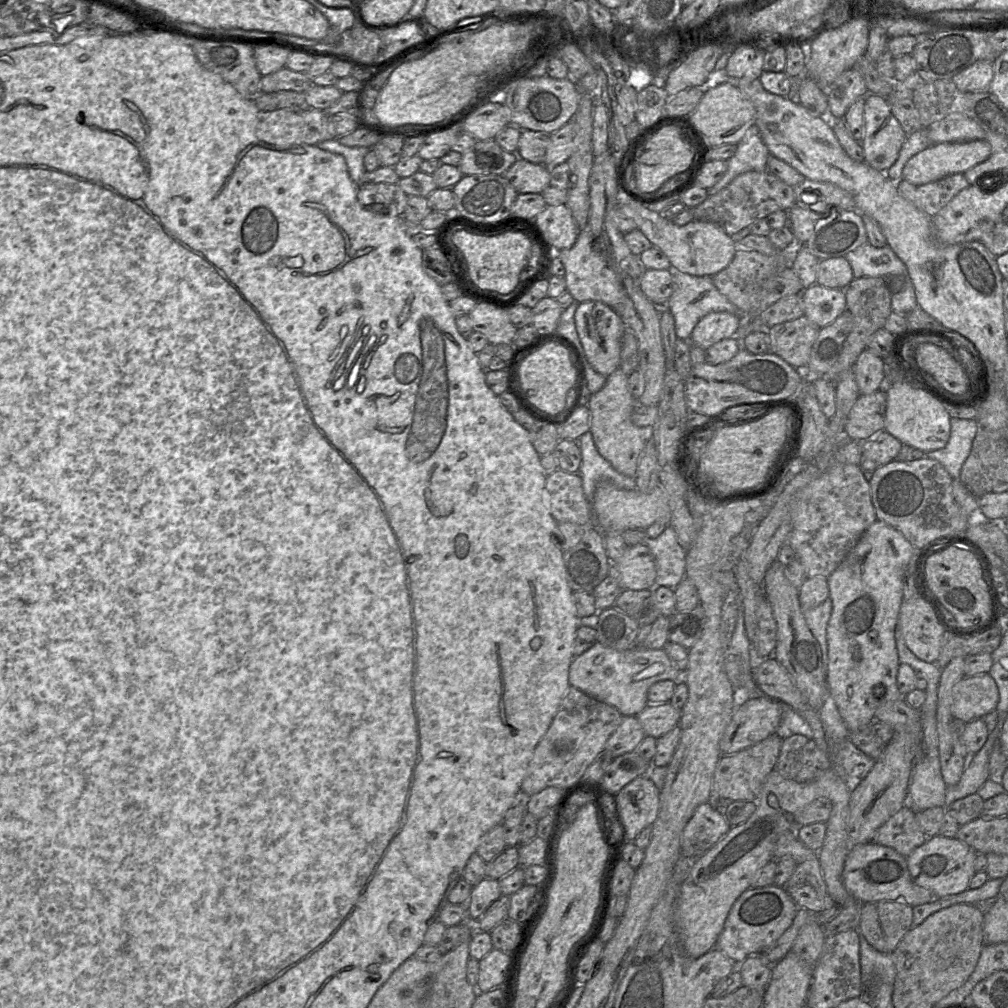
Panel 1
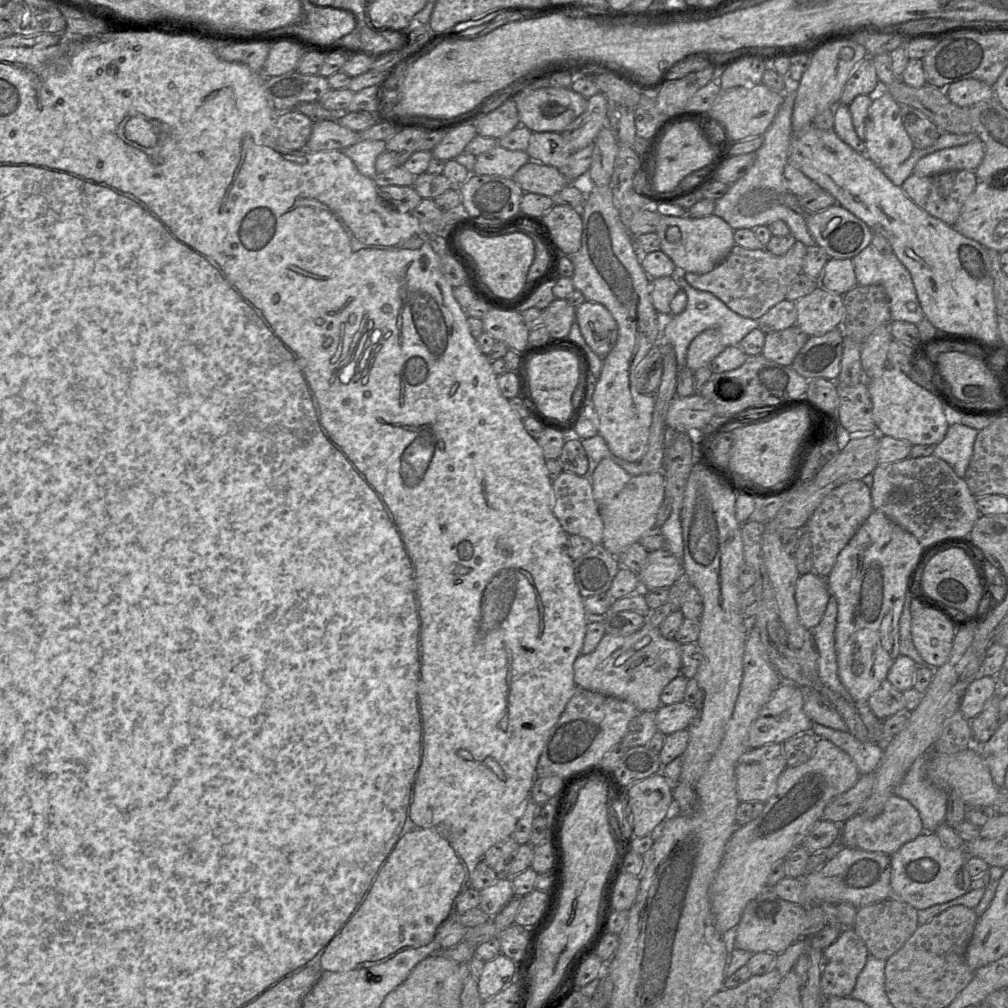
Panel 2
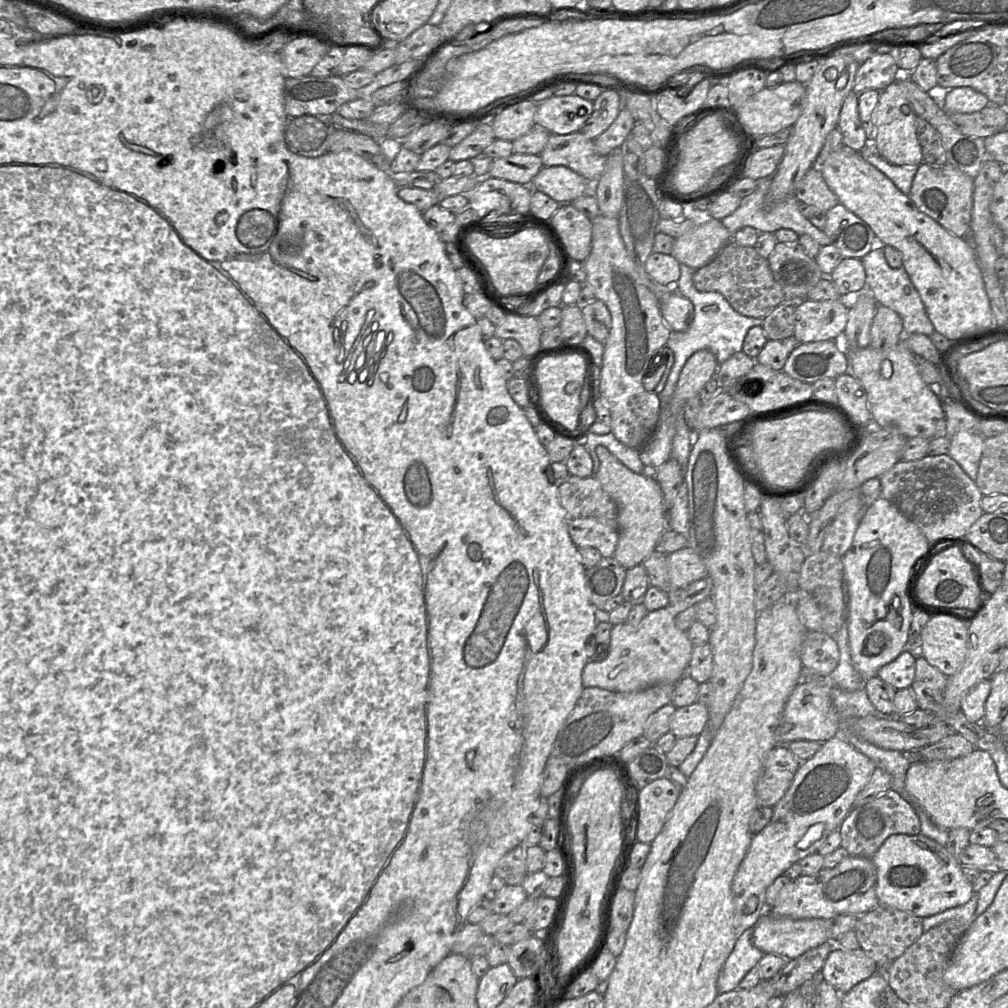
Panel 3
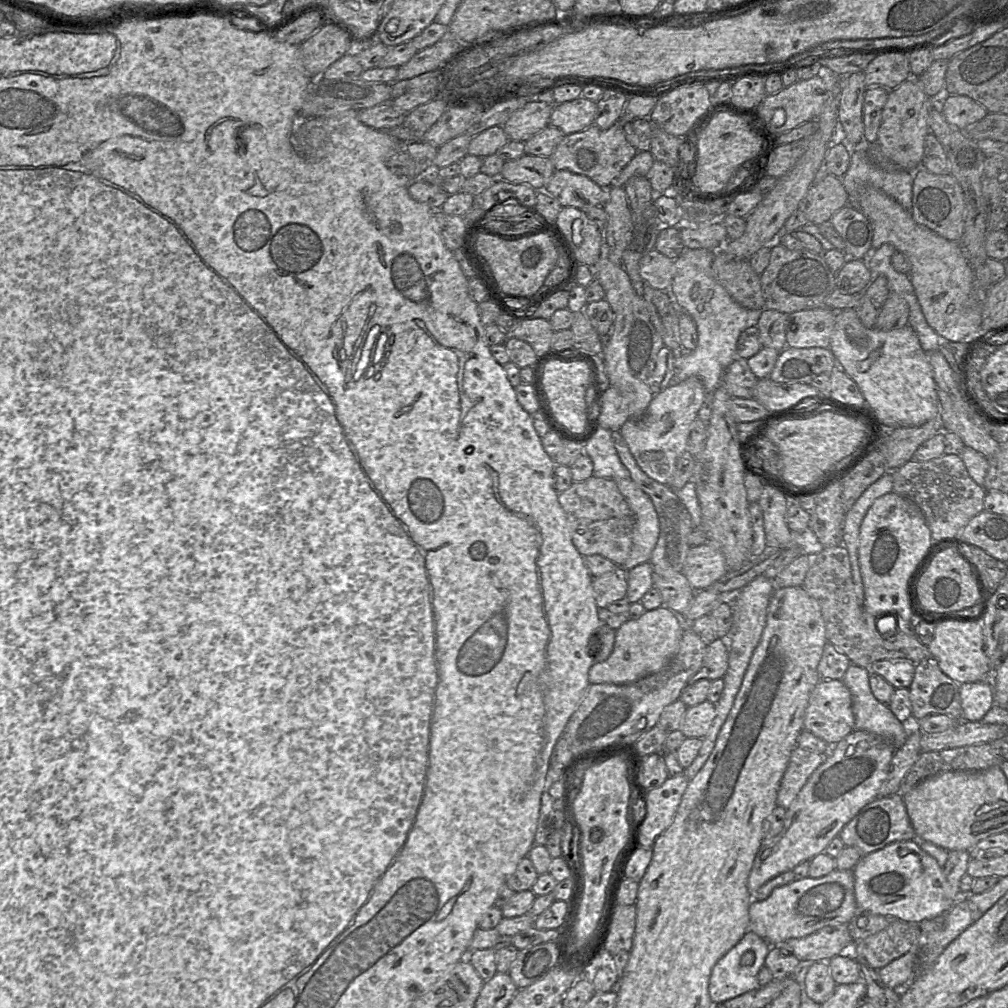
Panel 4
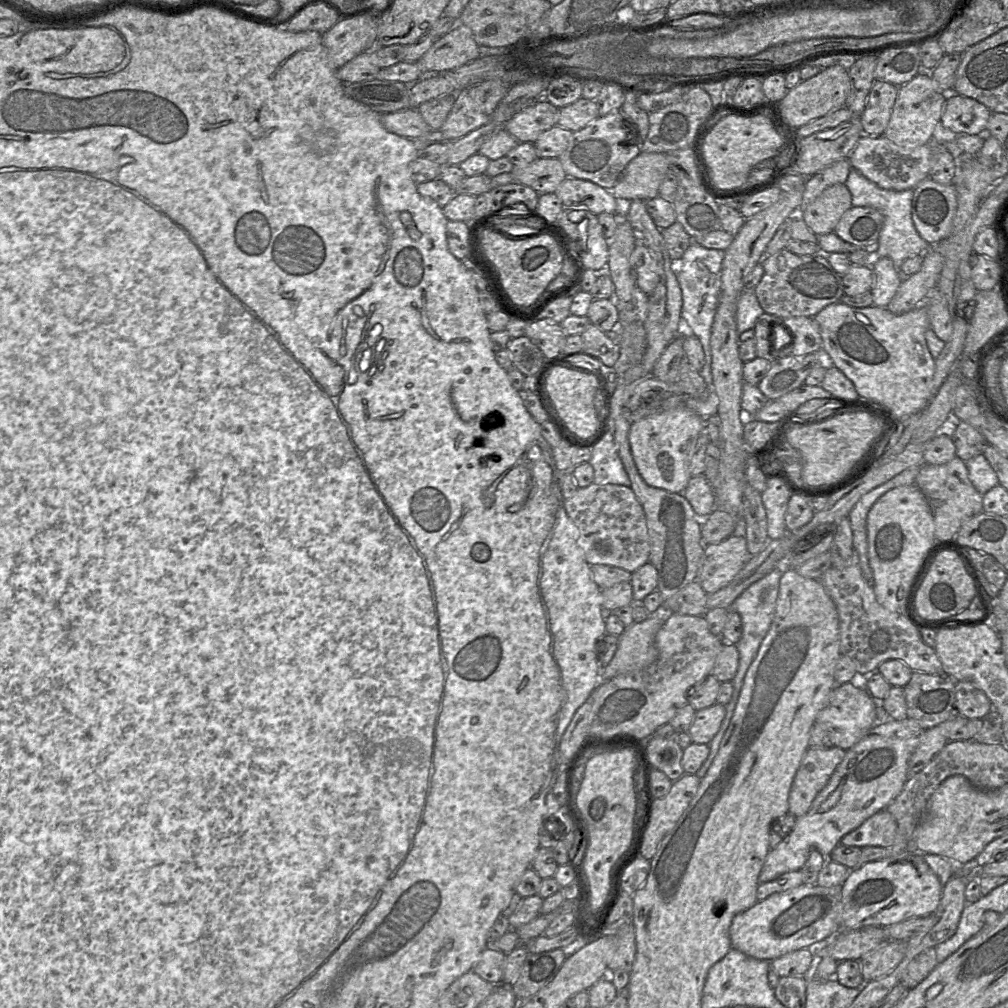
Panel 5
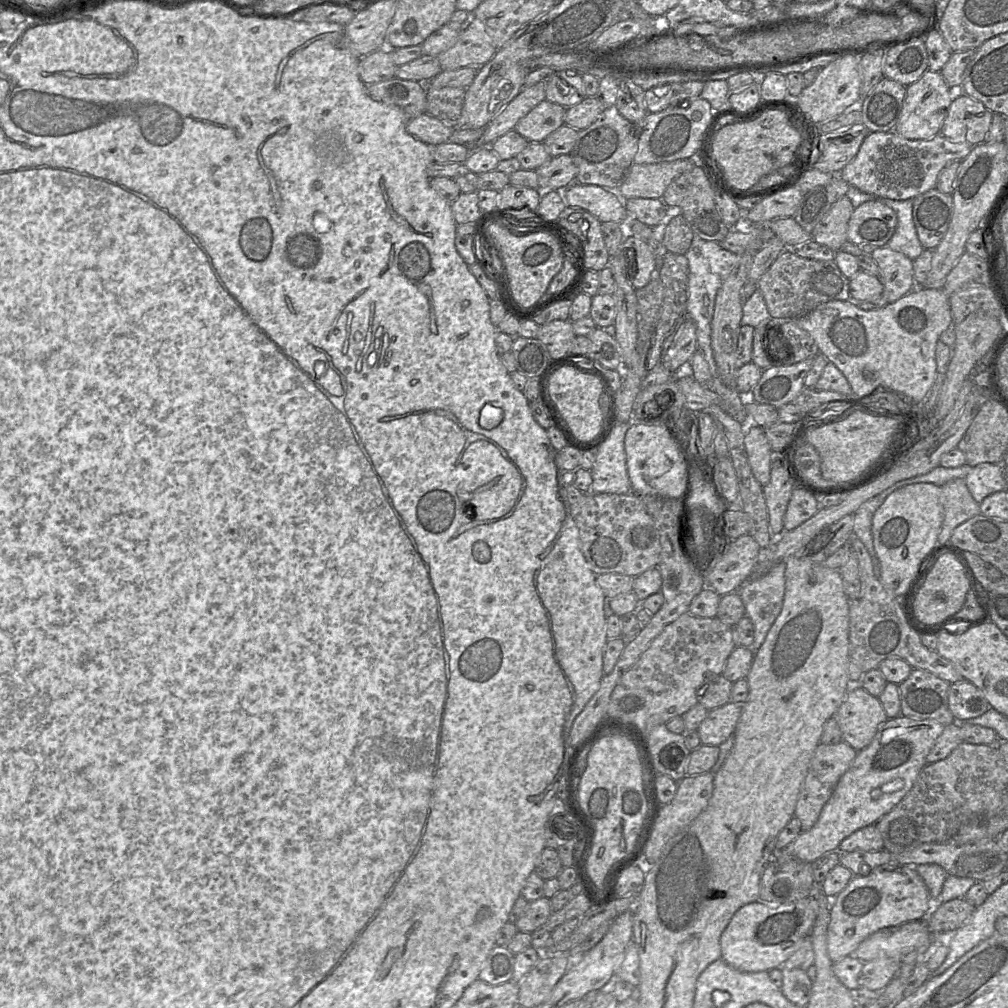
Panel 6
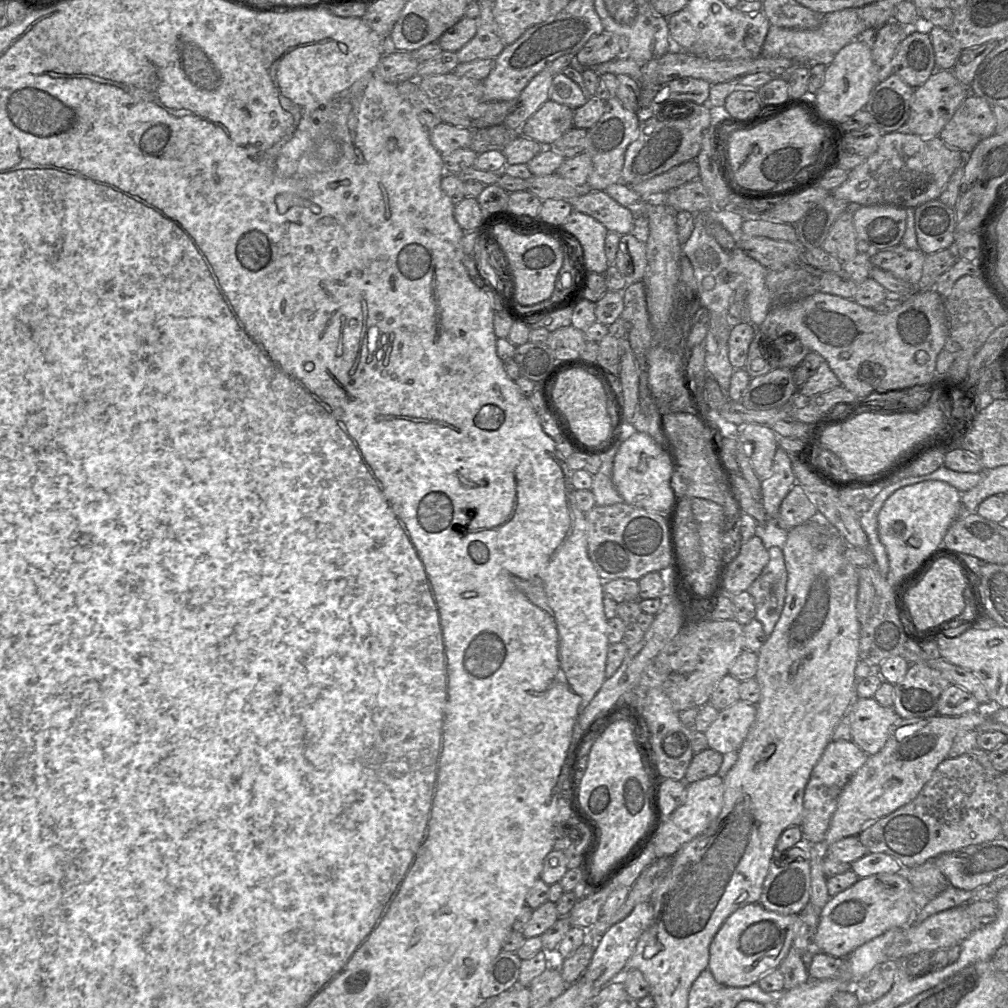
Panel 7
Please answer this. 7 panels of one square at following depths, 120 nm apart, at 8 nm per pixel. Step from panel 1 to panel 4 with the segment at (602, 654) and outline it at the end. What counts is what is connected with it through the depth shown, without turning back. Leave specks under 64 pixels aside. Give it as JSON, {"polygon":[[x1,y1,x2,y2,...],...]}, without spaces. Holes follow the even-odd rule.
{"polygon":[[666,606,647,611,637,620,628,620,616,630,614,649,604,662,594,663,588,674,590,684,631,684,661,671,677,654,686,624]]}

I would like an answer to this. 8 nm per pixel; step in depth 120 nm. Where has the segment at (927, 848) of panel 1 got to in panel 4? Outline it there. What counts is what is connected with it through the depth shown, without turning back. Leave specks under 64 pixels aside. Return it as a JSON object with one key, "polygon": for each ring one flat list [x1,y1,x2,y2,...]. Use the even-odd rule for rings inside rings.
{"polygon":[[913,840,888,844,864,855,853,869,858,912,879,914,920,923,948,912,955,900,945,893,944,868]]}

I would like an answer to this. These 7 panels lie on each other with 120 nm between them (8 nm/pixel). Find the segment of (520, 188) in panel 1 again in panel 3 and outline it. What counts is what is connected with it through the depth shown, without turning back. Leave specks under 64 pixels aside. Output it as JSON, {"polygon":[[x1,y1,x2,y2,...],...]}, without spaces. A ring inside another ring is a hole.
{"polygon":[[543,166,532,179,530,187,548,195,559,204,570,203,589,193,589,182,565,166]]}

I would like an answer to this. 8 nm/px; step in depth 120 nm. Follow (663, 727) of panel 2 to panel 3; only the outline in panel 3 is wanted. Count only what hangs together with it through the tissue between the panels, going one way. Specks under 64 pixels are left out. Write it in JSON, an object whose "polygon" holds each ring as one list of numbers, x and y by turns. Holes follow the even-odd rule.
{"polygon":[[698,702,676,708,670,718,669,729,676,738,700,735,709,719,708,707]]}

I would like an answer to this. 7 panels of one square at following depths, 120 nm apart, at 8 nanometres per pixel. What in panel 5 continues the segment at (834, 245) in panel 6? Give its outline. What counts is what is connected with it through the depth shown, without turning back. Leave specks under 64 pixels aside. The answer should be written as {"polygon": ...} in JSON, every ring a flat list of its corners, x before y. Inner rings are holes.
{"polygon":[[834,184,794,216,800,216,813,233,822,235,834,232,842,215,851,207,852,197,848,188,845,184]]}

